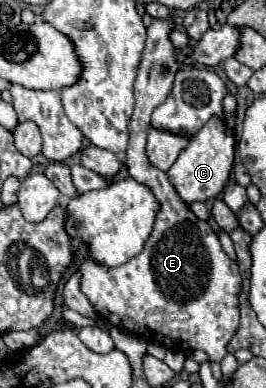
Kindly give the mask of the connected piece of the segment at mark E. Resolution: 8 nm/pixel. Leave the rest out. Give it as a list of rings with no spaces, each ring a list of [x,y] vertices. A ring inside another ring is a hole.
[[[153,21],[147,29],[147,43],[139,73],[135,79],[135,111],[131,117],[131,139],[125,165],[135,181],[147,185],[159,201],[153,231],[139,255],[121,267],[105,269],[83,261],[81,293],[93,309],[111,325],[121,327],[147,341],[165,343],[169,351],[201,349],[211,361],[221,361],[227,353],[227,343],[239,325],[239,293],[243,279],[235,261],[221,249],[217,233],[207,221],[197,219],[191,209],[179,199],[167,179],[167,173],[153,169],[145,157],[147,133],[151,129],[151,113],[171,93],[173,79],[179,71],[175,47],[169,39],[173,21]]]

